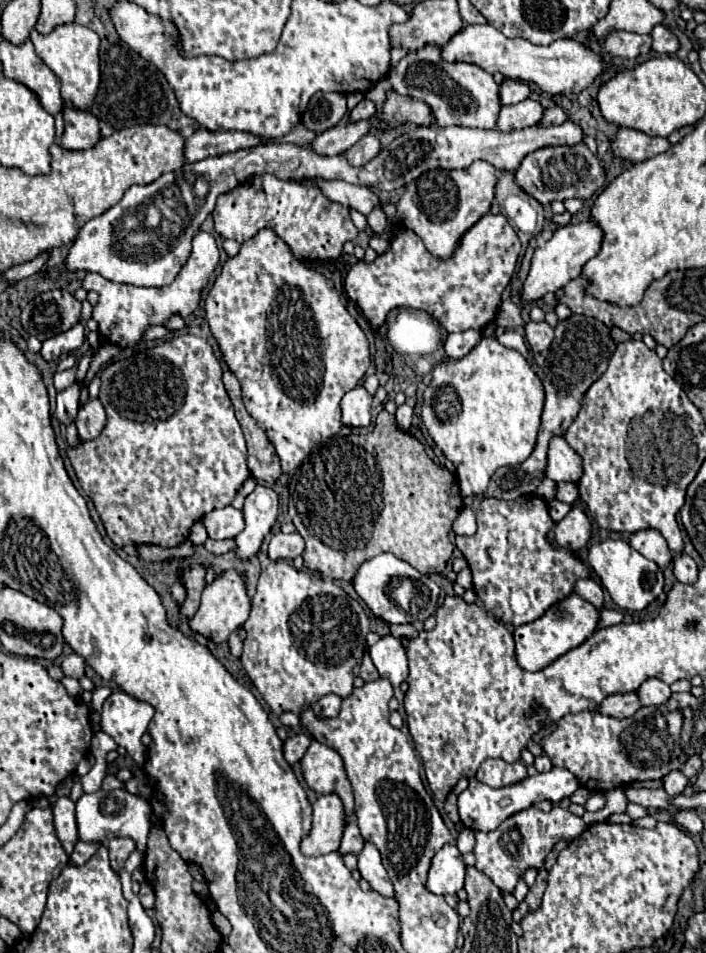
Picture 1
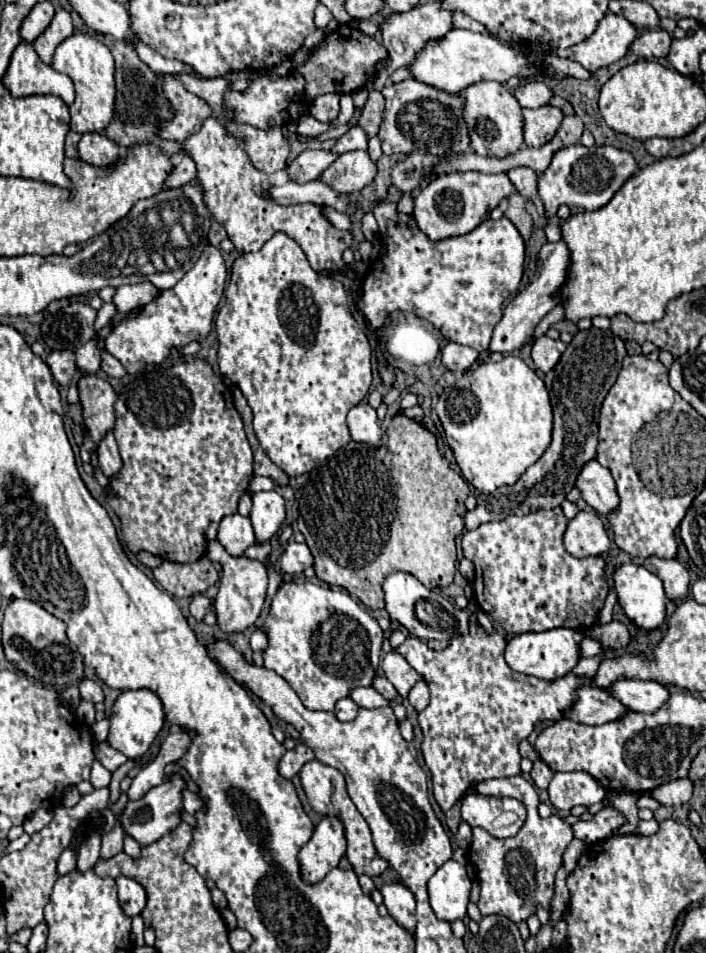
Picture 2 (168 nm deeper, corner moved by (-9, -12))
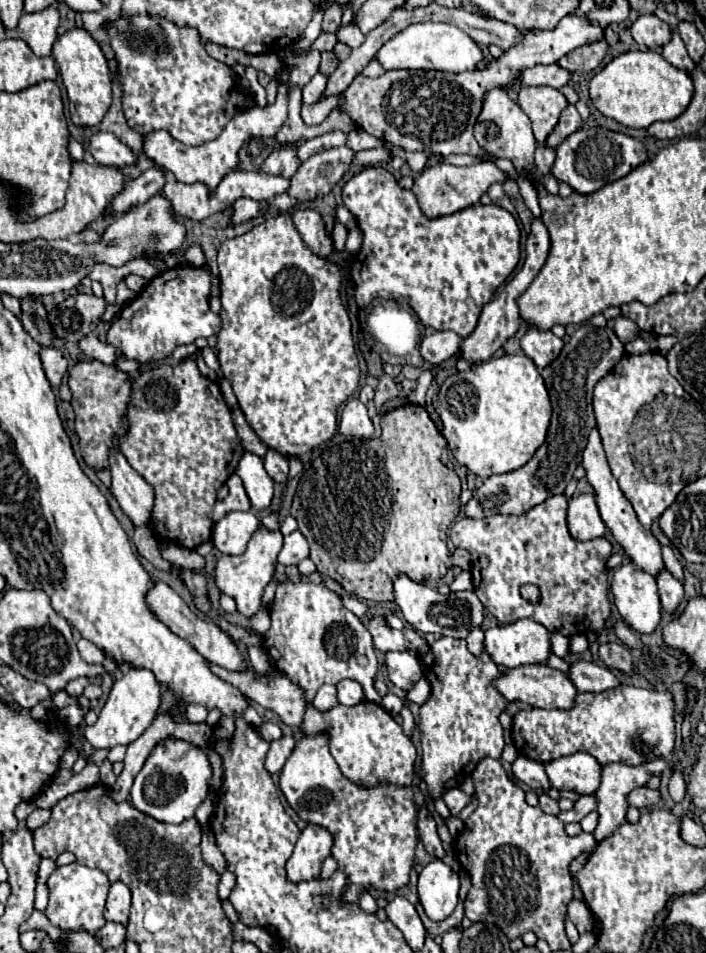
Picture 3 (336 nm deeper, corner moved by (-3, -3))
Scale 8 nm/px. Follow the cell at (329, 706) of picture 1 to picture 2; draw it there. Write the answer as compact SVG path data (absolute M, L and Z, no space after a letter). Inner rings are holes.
M346 697L346 699L340 699L338 703L336 703L336 709L334 709L334 713L336 713L336 717L340 719L340 721L352 721L356 715L358 715L358 705L350 699L350 697Z

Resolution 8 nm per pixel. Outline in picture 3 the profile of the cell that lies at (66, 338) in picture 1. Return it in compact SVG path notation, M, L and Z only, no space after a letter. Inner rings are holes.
M48 346L48 348L42 348L40 358L42 358L42 366L44 366L44 372L46 372L48 382L50 382L54 388L58 388L60 382L62 382L62 376L64 376L66 370L68 370L68 360L66 360L64 352L58 350L58 348Z

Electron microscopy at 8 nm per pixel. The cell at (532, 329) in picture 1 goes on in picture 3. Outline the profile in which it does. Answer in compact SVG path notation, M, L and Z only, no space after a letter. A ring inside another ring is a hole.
M528 328L526 334L522 336L520 344L522 344L524 354L538 368L548 366L548 362L552 362L564 346L564 342L558 336L554 336L550 330L538 330L538 328Z

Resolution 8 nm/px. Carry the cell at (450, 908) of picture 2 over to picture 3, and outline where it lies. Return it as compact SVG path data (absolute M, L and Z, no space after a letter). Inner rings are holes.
M432 860L418 878L418 896L430 920L448 918L458 904L458 874L442 860Z

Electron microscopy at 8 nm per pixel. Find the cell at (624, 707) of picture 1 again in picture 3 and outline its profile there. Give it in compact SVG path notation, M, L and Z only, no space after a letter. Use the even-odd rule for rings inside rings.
M546 664L544 666L520 666L514 670L504 670L504 678L500 678L500 682L496 682L496 688L508 700L520 700L524 704L546 708L546 710L552 710L552 706L556 706L560 710L570 710L570 708L574 708L576 696L580 694L578 688L572 684L572 680L564 672L554 670Z

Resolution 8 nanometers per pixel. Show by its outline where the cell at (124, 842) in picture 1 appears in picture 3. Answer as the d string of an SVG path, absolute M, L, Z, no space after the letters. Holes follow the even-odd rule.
M114 882L110 886L110 894L106 900L106 910L104 910L104 918L112 920L112 922L128 922L128 910L130 910L130 902L132 902L132 894L130 888L124 882Z

